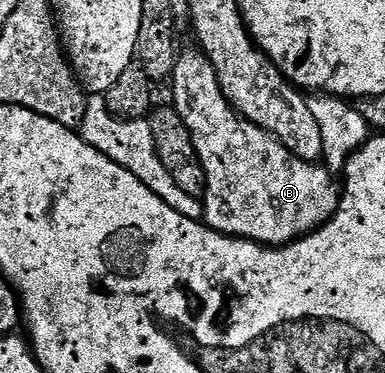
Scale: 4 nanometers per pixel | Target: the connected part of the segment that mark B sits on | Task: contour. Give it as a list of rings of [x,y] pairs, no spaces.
[[[184,50],[180,54],[175,66],[174,83],[175,112],[185,121],[197,149],[197,157],[205,169],[207,188],[201,200],[202,222],[222,235],[234,235],[236,239],[247,239],[250,243],[281,247],[284,243],[302,239],[330,221],[339,208],[341,194],[340,184],[335,184],[336,176],[322,162],[310,163],[295,156],[277,137],[239,115],[221,91],[217,73],[201,50]]]

